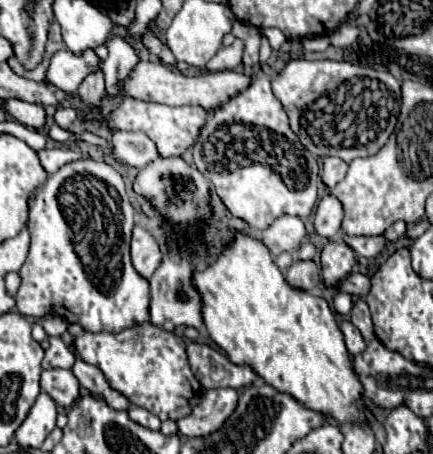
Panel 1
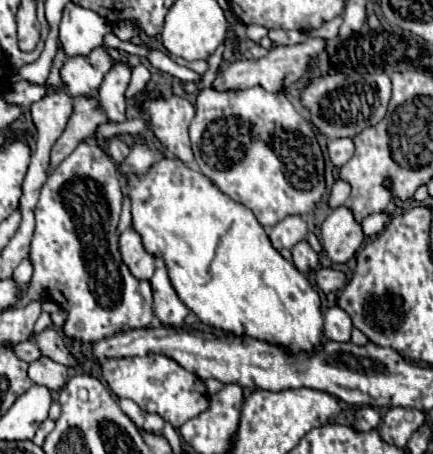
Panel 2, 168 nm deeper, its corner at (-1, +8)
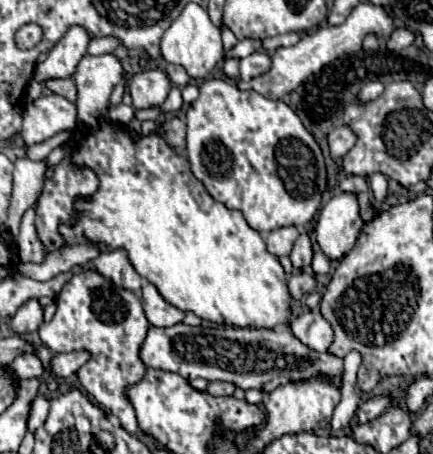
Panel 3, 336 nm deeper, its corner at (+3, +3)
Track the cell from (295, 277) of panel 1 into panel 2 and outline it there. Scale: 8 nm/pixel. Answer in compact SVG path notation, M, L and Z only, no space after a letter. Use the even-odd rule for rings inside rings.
M306 240L298 242L298 244L292 248L292 262L294 262L294 266L296 266L302 274L314 272L314 270L318 270L318 266L320 266L318 254L308 246Z

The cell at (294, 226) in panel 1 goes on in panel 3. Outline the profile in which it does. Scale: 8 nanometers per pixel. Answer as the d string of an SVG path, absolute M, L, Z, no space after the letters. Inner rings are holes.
M280 227L280 229L274 229L274 231L270 231L268 237L266 237L268 251L270 251L272 255L276 255L276 257L280 257L280 255L290 255L296 237L298 237L296 227Z

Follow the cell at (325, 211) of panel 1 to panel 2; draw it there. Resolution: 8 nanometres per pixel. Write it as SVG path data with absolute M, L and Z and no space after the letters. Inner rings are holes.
M336 180L334 186L332 186L332 190L330 190L328 206L330 208L340 208L348 200L348 196L350 196L350 186L346 182L342 182L342 180Z

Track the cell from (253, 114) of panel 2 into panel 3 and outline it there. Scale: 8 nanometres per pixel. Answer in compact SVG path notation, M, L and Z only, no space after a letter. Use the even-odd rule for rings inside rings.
M208 79L200 85L200 97L188 107L186 125L186 155L194 177L202 181L216 201L224 203L228 209L242 211L252 229L268 233L278 227L302 227L312 221L320 207L322 191L326 189L324 157L314 137L284 101L266 99L256 91L240 91L234 83L224 79Z

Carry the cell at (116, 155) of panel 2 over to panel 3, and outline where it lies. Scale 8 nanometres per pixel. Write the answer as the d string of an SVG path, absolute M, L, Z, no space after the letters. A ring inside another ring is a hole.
M106 121L86 131L84 141L74 147L70 163L72 167L92 169L100 185L92 197L76 199L72 223L58 227L68 247L102 243L108 249L124 249L138 275L146 277L170 305L192 311L206 321L218 325L238 323L240 327L258 329L272 329L280 323L288 323L292 299L278 259L268 253L260 233L246 223L238 209L228 209L208 195L204 185L192 175L188 159L176 153L164 137L150 133L134 139L122 125Z

